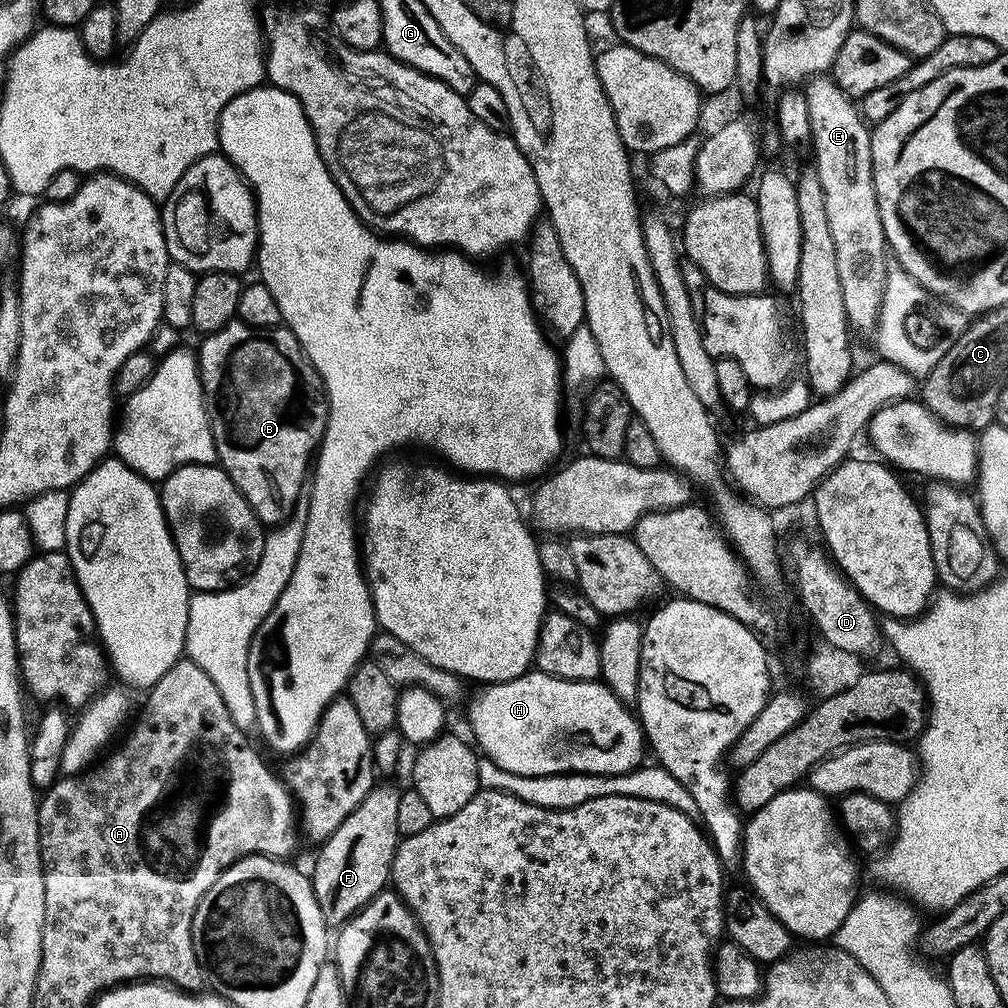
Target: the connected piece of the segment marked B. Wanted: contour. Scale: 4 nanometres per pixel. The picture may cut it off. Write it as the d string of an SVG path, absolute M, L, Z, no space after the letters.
M237 318L222 326L222 330L207 333L201 340L204 341L198 347L200 381L204 387L204 405L208 407L219 467L232 479L234 486L238 486L261 525L283 524L296 506L314 453L324 438L324 427L328 424L324 381L304 355L304 347L296 335L286 326L251 328Z

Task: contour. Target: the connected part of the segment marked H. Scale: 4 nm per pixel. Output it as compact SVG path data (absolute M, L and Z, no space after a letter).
M529 670L505 684L489 684L479 690L480 696L474 697L468 708L475 747L510 774L563 776L565 772L581 772L587 776L617 776L641 767L644 752L646 756L646 737L639 719L603 682L559 680L557 676Z

